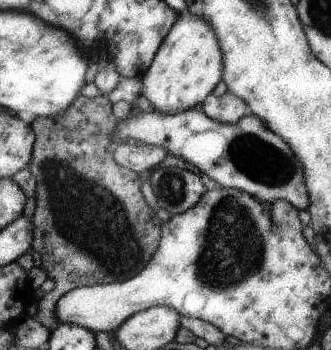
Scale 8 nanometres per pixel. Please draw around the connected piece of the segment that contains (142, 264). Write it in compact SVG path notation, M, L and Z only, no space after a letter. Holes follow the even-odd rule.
M103 94L94 98L79 96L67 109L57 115L31 119L33 131L36 133L31 173L37 181L35 188L37 204L32 221L35 226L32 249L41 255L41 267L46 270L48 277L55 281L55 288L41 299L39 311L33 319L50 330L56 327L56 301L59 297L81 286L124 282L135 277L148 266L160 246L162 234L155 225L153 208L143 195L141 177L131 168L122 166L115 159L114 153L109 151L109 143L119 122L114 112L114 105ZM127 233L139 237L139 245L143 245L143 251L125 249Z

